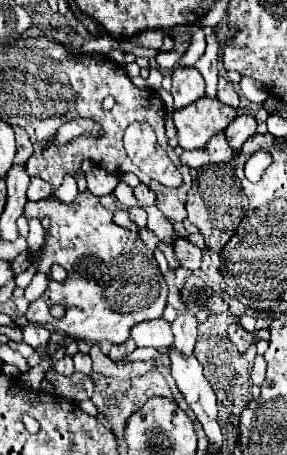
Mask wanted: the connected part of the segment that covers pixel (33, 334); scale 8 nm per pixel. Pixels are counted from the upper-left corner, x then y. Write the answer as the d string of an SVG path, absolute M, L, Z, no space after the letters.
M27 324L27 326L23 326L21 330L23 330L23 340L25 340L29 346L33 346L33 348L45 344L45 342L49 340L49 336L51 336L51 332L49 332L47 328L39 326L39 324Z

